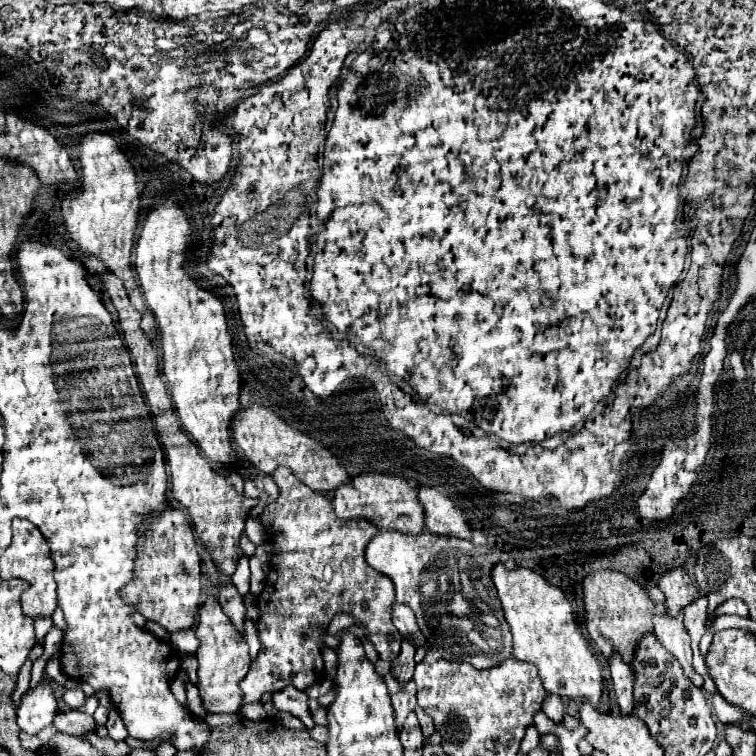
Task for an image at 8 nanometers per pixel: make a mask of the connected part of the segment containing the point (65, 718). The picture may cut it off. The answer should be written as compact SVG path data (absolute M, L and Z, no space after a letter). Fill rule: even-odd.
M70 710L70 712L64 712L64 714L56 714L54 726L60 732L72 734L72 736L86 736L86 734L94 734L96 732L94 718L88 716L88 714L78 712L78 710Z

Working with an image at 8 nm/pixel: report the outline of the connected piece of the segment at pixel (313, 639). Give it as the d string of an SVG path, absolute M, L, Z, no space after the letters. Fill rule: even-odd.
M294 478L294 486L280 486L280 498L270 504L260 522L266 528L268 540L278 548L278 554L272 558L272 570L266 578L268 588L258 598L260 608L260 642L264 652L258 654L258 660L252 662L250 672L242 680L244 702L258 702L264 692L278 692L286 686L296 686L298 690L306 690L312 686L320 672L324 670L322 648L324 642L318 642L336 614L350 614L358 624L366 626L366 638L374 644L378 656L382 660L392 660L400 654L398 630L392 624L392 604L394 604L394 584L388 576L374 572L364 560L364 550L368 542L378 534L374 524L366 524L366 520L338 520L334 514L332 502L326 496L316 494L304 482Z

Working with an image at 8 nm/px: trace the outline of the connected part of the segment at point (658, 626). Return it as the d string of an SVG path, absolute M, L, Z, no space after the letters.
M668 614L658 616L658 620L654 620L654 634L662 642L662 646L680 662L684 676L690 678L694 686L702 688L704 678L700 674L696 674L696 670L692 666L690 636L682 624L682 614L676 618L670 618Z

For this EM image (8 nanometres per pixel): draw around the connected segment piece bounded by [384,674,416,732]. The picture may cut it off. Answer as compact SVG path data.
M390 674L384 676L384 684L388 686L388 692L392 696L392 708L394 708L394 716L396 716L396 728L400 732L406 716L410 712L414 712L414 708L416 708L416 688L414 688L414 682L398 684Z

